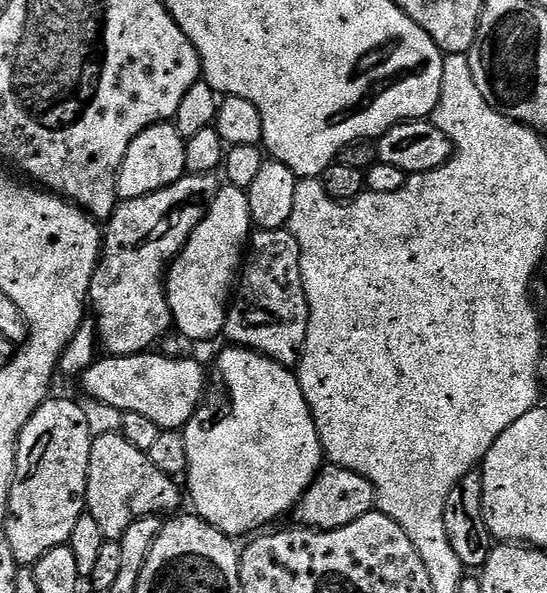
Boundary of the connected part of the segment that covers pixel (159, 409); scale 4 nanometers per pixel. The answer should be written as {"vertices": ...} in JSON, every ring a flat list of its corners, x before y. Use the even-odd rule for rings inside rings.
{"vertices":[[160,350,129,356,105,355,84,372,83,393,98,402,106,402,106,406,114,406,119,412,151,418,162,430,183,430,196,409,205,403,204,391,208,388,203,366,192,359,166,356]]}

